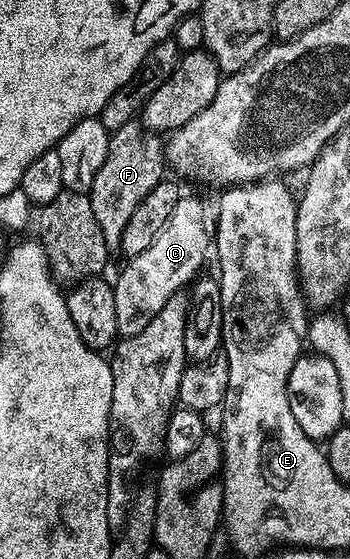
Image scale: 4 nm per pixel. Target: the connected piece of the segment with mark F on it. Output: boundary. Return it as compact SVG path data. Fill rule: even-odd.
M139 122L126 124L111 133L109 154L105 154L105 162L101 170L97 170L97 178L93 178L89 193L97 226L101 226L108 249L122 249L122 234L133 210L141 206L141 198L145 198L145 194L149 194L149 190L153 190L164 176L165 144L156 133Z

